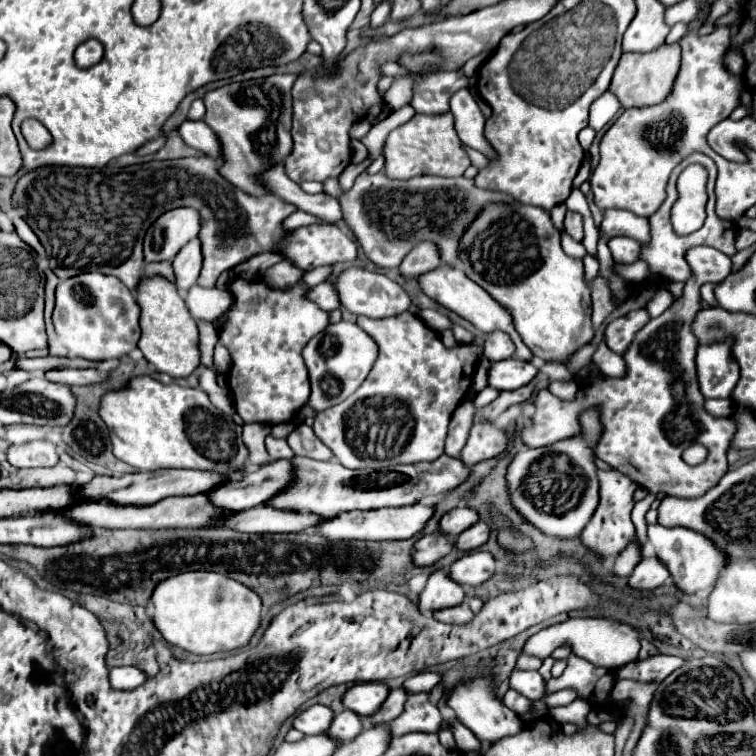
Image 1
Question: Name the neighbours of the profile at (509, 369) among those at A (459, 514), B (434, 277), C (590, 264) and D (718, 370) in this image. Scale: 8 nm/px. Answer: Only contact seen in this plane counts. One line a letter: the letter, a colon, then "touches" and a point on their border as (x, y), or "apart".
A: apart
B: touches (523, 360)
C: apart
D: apart

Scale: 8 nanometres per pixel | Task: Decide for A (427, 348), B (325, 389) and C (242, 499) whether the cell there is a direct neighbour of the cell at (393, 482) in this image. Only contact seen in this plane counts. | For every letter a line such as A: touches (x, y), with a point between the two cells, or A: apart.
A: touches (385, 468)
B: apart
C: touches (286, 485)

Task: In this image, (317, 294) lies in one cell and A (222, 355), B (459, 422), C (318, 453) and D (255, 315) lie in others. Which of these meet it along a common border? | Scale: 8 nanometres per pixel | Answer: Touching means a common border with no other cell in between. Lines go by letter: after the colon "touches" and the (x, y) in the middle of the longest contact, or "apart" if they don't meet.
A: apart
B: apart
C: apart
D: touches (315, 302)

